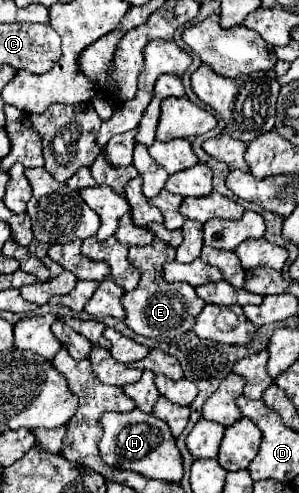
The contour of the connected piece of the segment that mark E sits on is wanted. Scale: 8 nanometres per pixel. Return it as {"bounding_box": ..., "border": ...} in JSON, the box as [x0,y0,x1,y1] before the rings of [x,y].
{"bounding_box":[122,239,204,337],"border":[[[154,239],[150,245],[144,247],[130,247],[128,259],[130,263],[140,269],[140,283],[134,291],[122,295],[122,307],[126,311],[126,325],[144,337],[180,337],[190,331],[196,323],[198,313],[204,309],[204,301],[196,295],[190,283],[166,283],[162,279],[162,267],[175,259],[176,249]]]}

